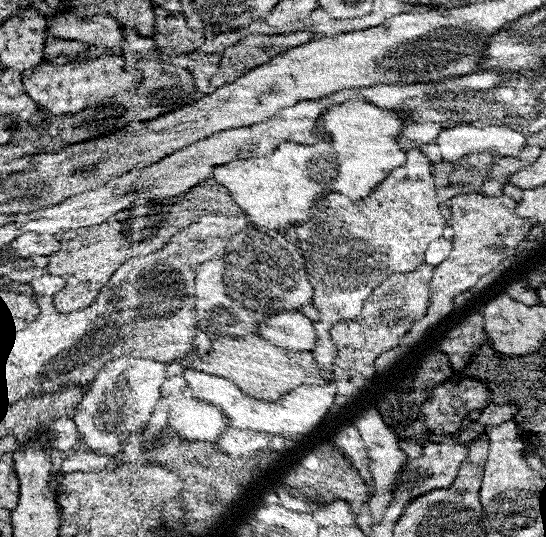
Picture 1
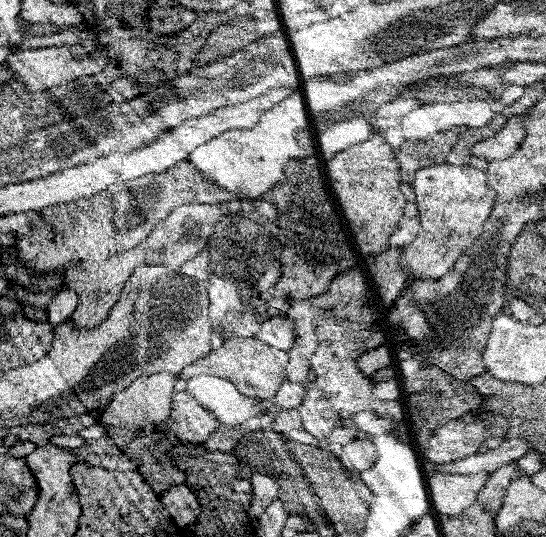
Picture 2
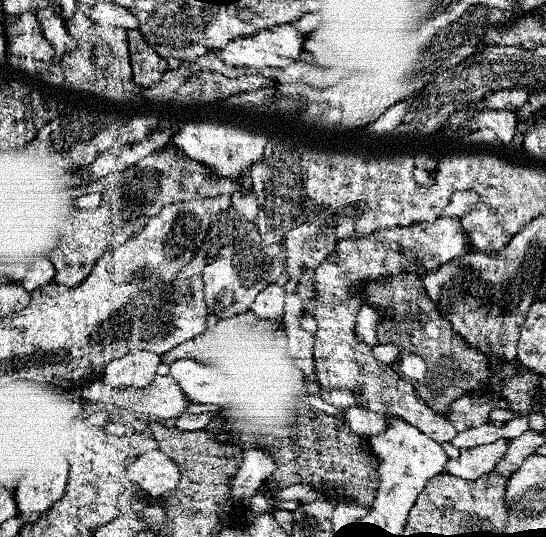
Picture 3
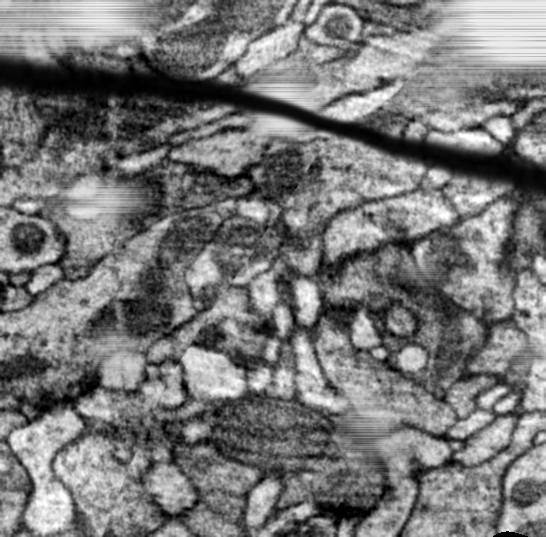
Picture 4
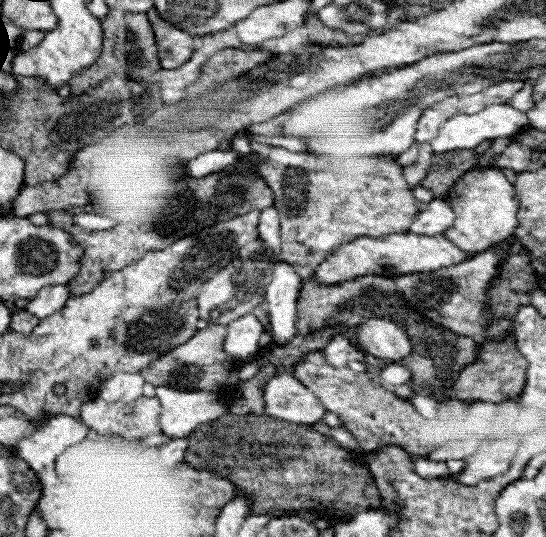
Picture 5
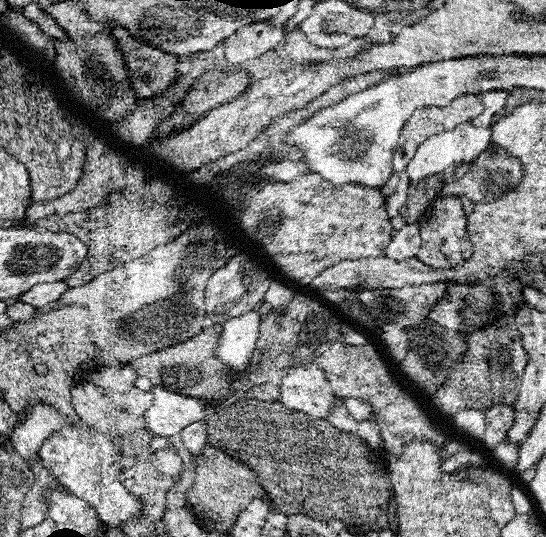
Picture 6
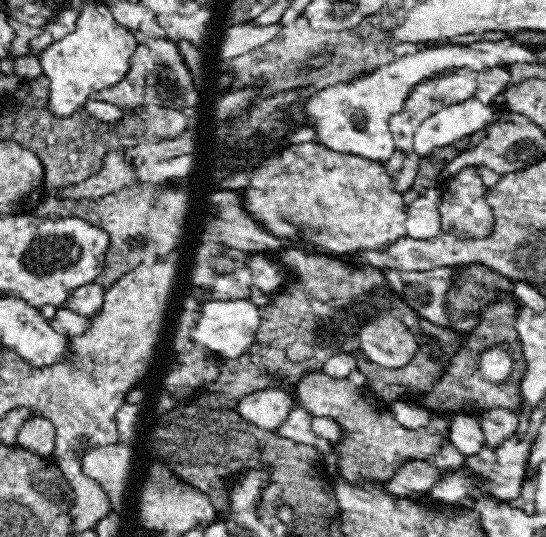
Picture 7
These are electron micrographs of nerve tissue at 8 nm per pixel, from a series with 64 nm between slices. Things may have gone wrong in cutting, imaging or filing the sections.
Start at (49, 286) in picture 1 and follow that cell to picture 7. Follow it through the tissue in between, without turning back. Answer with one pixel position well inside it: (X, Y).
(88, 300)

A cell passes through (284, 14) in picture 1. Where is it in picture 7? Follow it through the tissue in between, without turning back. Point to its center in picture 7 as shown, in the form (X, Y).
(238, 41)

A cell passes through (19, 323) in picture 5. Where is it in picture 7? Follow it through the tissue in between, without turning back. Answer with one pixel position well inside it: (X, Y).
(69, 324)

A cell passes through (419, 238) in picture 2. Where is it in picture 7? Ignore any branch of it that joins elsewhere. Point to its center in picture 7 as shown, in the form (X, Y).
(465, 213)

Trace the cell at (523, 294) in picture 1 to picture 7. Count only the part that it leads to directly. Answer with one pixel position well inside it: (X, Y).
(527, 295)

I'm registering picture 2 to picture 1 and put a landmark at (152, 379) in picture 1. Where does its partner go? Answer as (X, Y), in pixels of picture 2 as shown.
(166, 391)

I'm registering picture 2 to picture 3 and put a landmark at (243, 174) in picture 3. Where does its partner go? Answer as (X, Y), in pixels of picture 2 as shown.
(262, 184)

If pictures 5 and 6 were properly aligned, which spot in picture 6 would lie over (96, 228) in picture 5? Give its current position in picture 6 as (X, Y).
(97, 232)

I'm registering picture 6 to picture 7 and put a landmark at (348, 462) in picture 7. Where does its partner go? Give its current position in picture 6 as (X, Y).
(399, 442)

